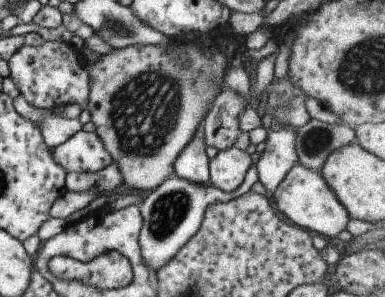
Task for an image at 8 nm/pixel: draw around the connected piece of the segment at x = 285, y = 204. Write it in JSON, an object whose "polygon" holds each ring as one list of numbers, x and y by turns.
{"polygon":[[302,164,294,165,294,169,290,169,290,173,284,177,278,189,273,191,273,198,278,211,286,215,286,219,330,241,337,239,338,234,345,229,351,219,346,207,342,205,321,174]]}

